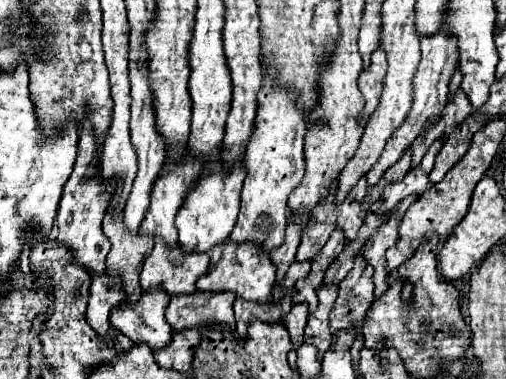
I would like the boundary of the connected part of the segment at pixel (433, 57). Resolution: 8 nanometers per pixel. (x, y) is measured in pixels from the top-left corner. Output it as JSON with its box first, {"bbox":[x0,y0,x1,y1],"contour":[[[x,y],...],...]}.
{"bbox":[366,25,458,185],"contour":[[[444,25],[440,29],[440,33],[430,35],[430,37],[422,37],[422,61],[420,61],[418,71],[412,81],[412,89],[414,89],[412,91],[412,109],[410,109],[406,121],[400,125],[400,129],[396,133],[392,133],[392,137],[388,139],[388,145],[384,149],[382,157],[378,159],[378,163],[366,173],[368,185],[376,185],[382,179],[384,171],[402,157],[402,153],[404,153],[404,149],[408,149],[408,145],[412,145],[414,137],[418,137],[424,127],[428,127],[432,121],[436,121],[436,117],[440,117],[444,105],[448,103],[448,93],[450,93],[448,83],[450,83],[450,77],[456,69],[458,69],[456,37],[448,35],[444,31]]]}

